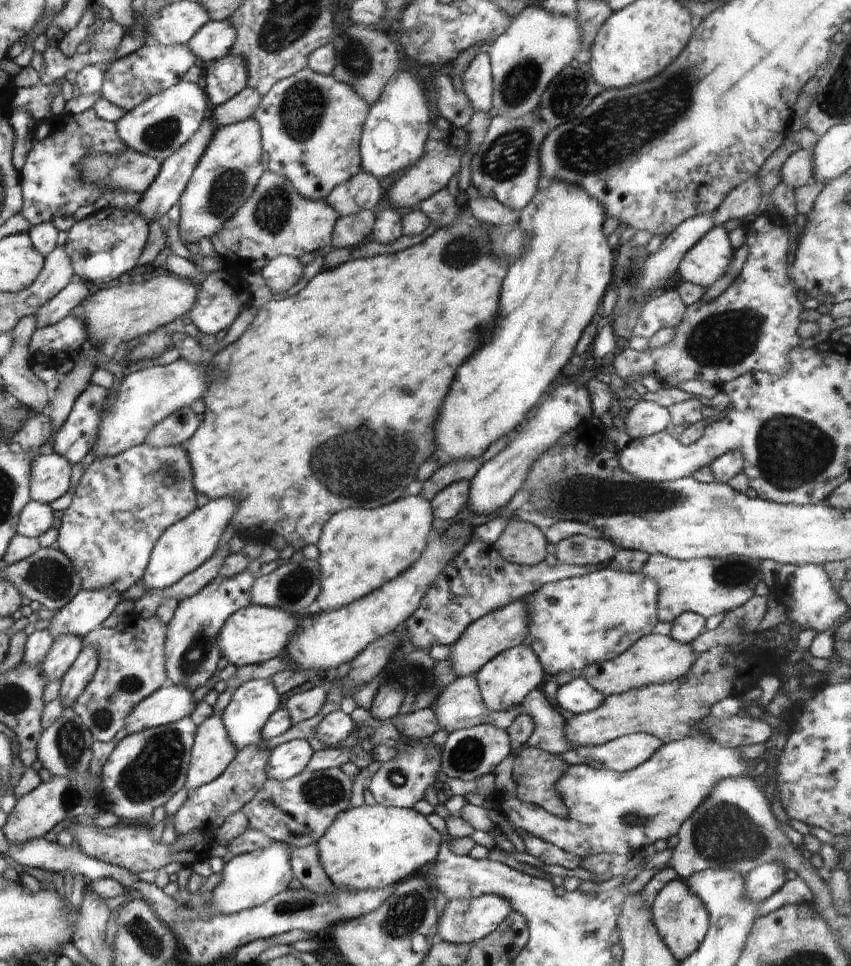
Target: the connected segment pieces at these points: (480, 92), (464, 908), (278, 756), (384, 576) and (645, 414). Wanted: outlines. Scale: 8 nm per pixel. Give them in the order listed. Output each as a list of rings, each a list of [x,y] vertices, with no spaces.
[[[482,48],[461,77],[463,91],[467,94],[473,114],[480,111],[488,113],[493,107],[491,103],[493,80],[491,76],[491,58],[487,53],[487,48]]]
[[[494,894],[468,900],[462,898],[449,900],[439,915],[437,939],[457,945],[472,945],[492,933],[509,916],[510,911],[512,910],[509,902],[504,897]]]
[[[292,739],[271,750],[267,758],[268,779],[285,781],[307,768],[314,750],[306,739]]]
[[[405,495],[396,501],[375,509],[347,508],[331,516],[323,526],[317,542],[321,570],[321,594],[315,609],[330,612],[362,598],[379,589],[384,583],[407,571],[420,557],[427,546],[428,532],[432,528],[431,504],[422,495]]]
[[[640,398],[631,407],[624,420],[624,430],[631,439],[652,436],[671,428],[671,416],[666,407]]]

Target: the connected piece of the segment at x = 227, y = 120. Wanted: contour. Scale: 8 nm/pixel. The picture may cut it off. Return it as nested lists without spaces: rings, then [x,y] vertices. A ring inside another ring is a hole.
[[[246,87],[224,104],[213,107],[211,120],[216,128],[252,118],[262,95],[256,89]]]

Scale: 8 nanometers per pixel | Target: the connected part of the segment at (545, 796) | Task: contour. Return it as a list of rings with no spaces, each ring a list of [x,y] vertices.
[[[524,748],[515,756],[513,764],[514,782],[517,787],[515,795],[523,803],[531,803],[542,807],[554,817],[566,817],[568,814],[566,805],[557,791],[557,782],[570,765],[561,757],[537,748]]]

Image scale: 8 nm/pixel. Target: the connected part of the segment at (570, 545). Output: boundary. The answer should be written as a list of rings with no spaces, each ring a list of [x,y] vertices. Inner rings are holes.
[[[573,535],[556,543],[555,555],[560,563],[569,565],[608,565],[618,548],[606,537]]]

